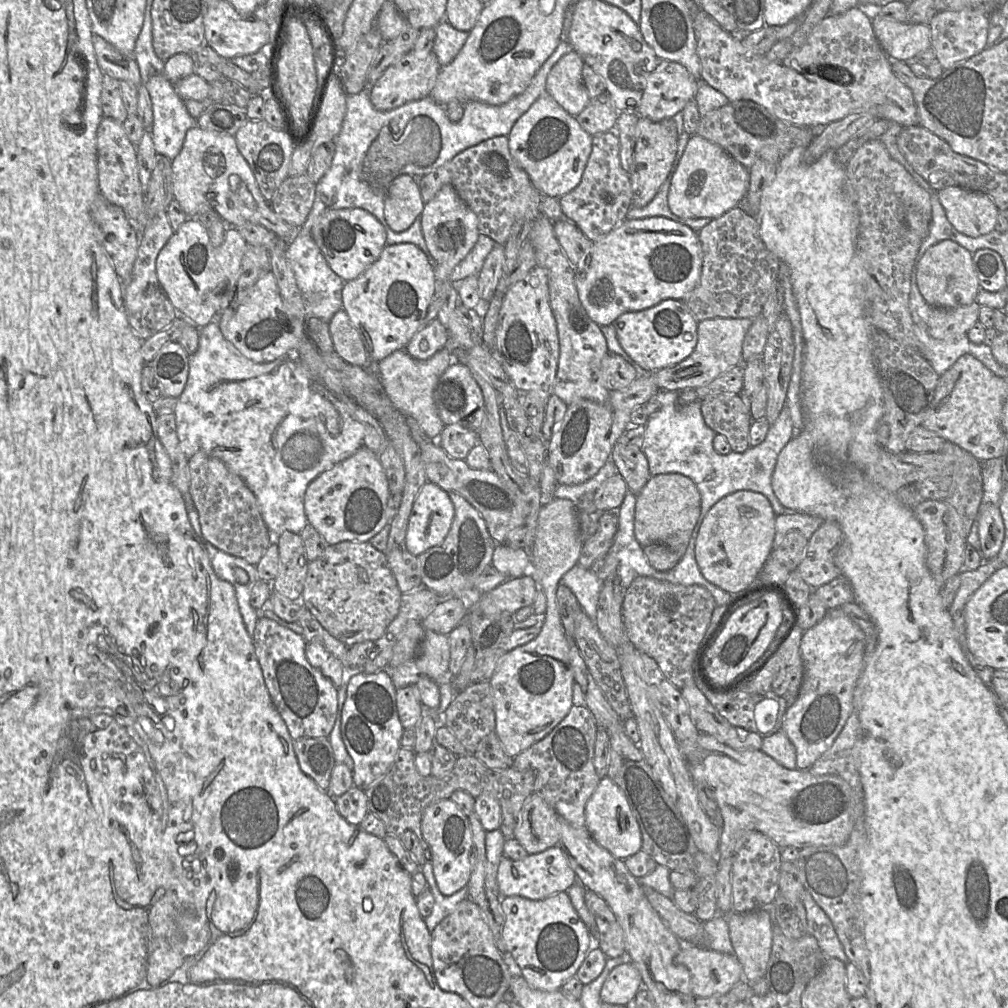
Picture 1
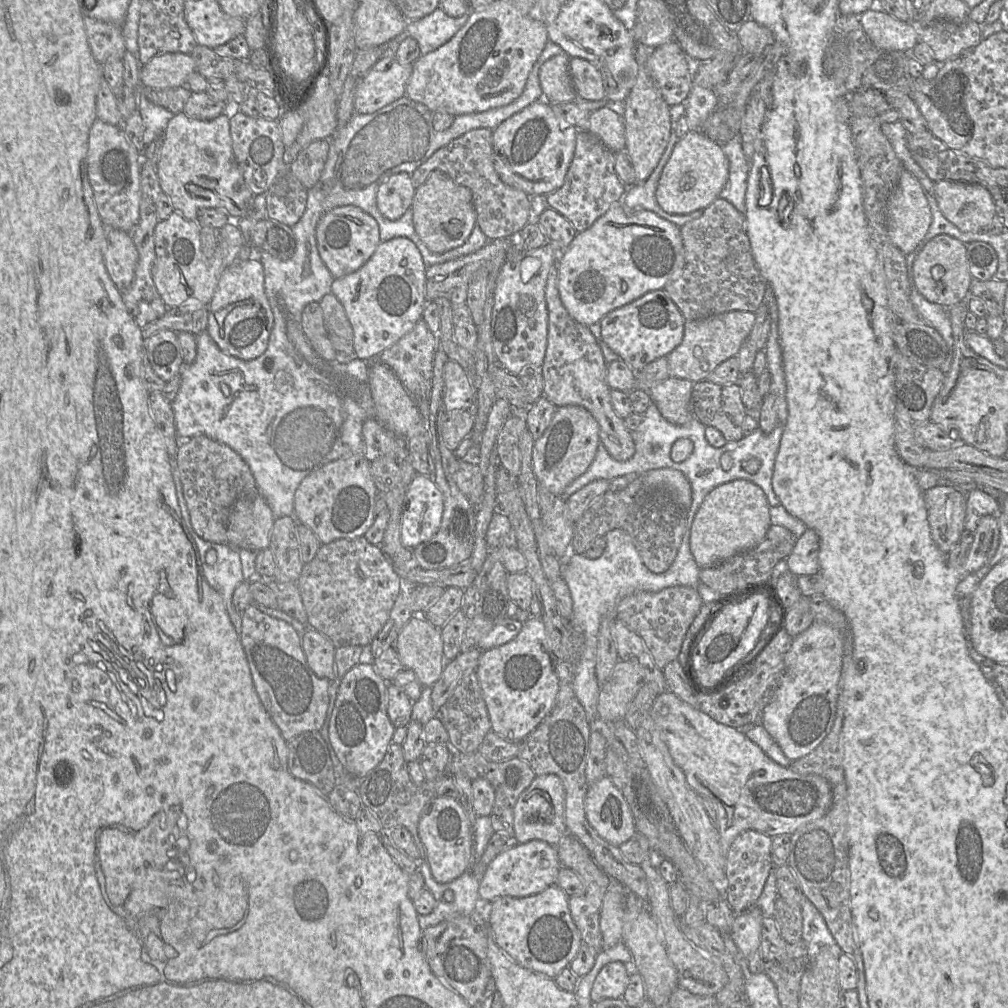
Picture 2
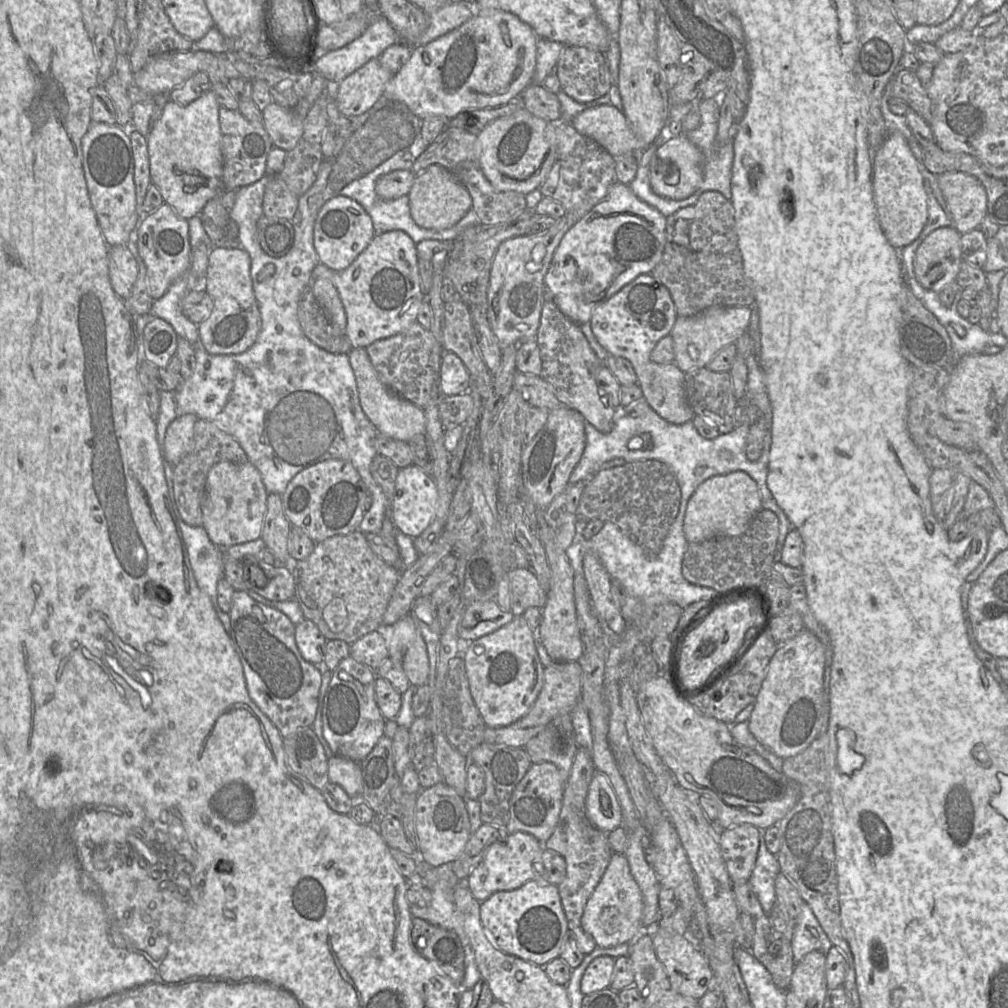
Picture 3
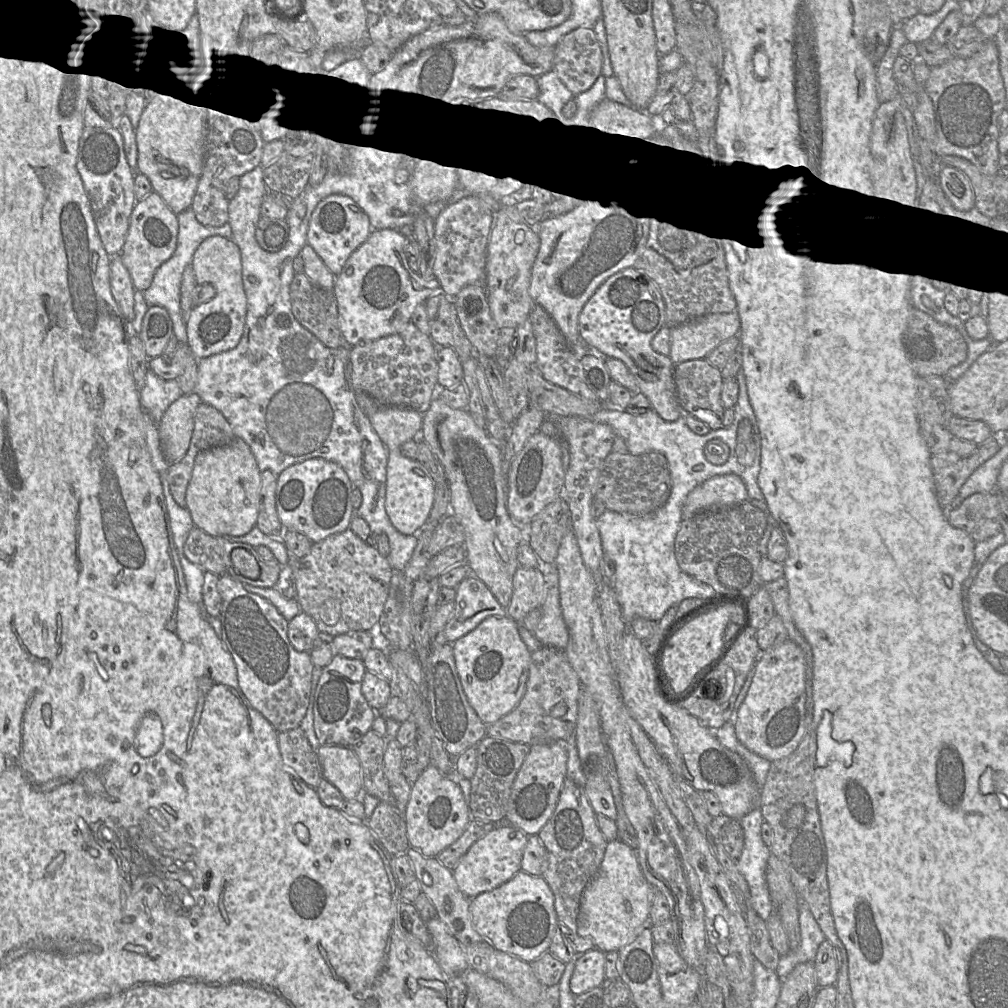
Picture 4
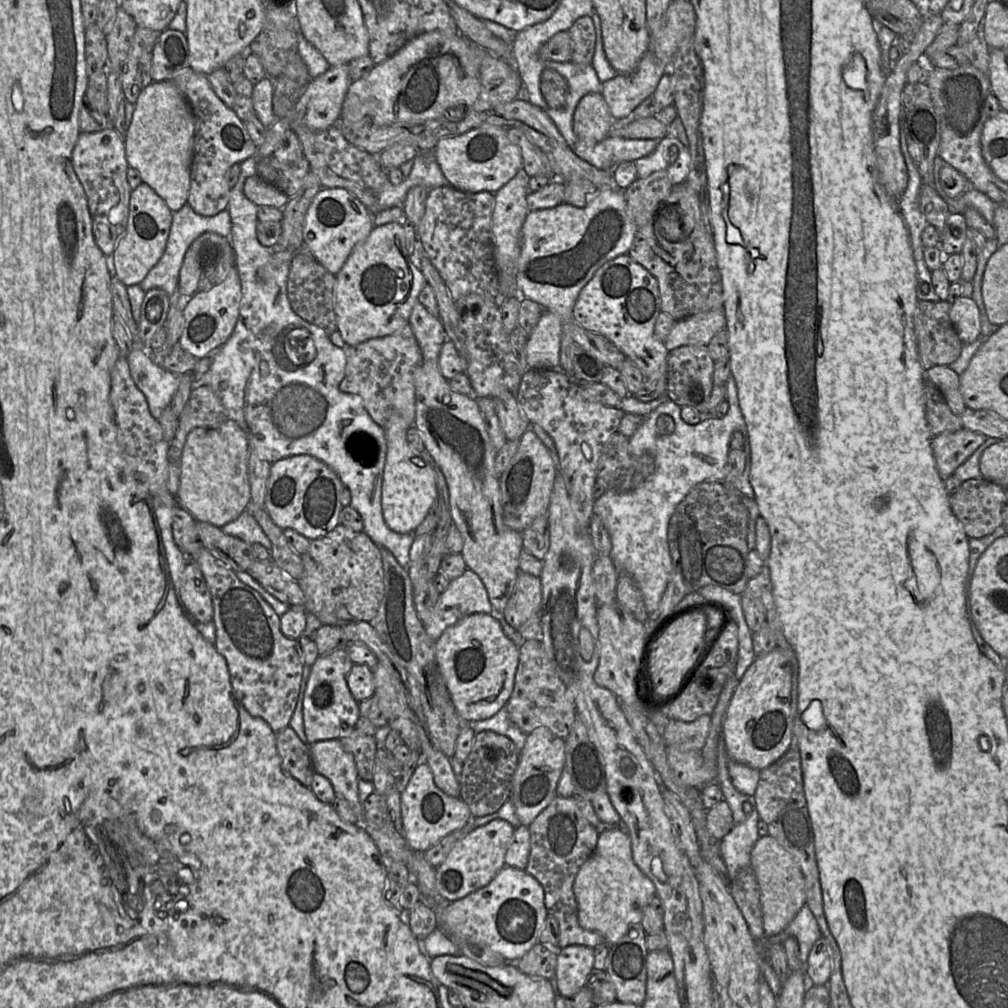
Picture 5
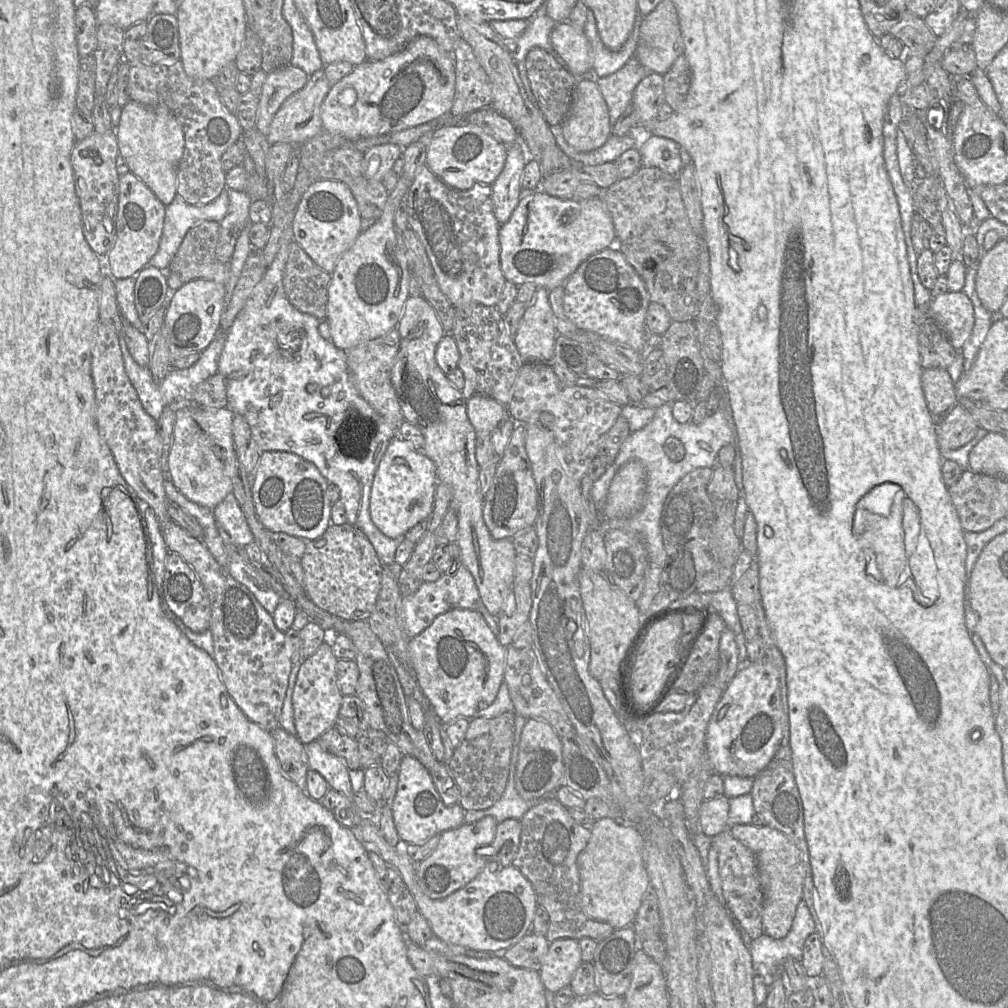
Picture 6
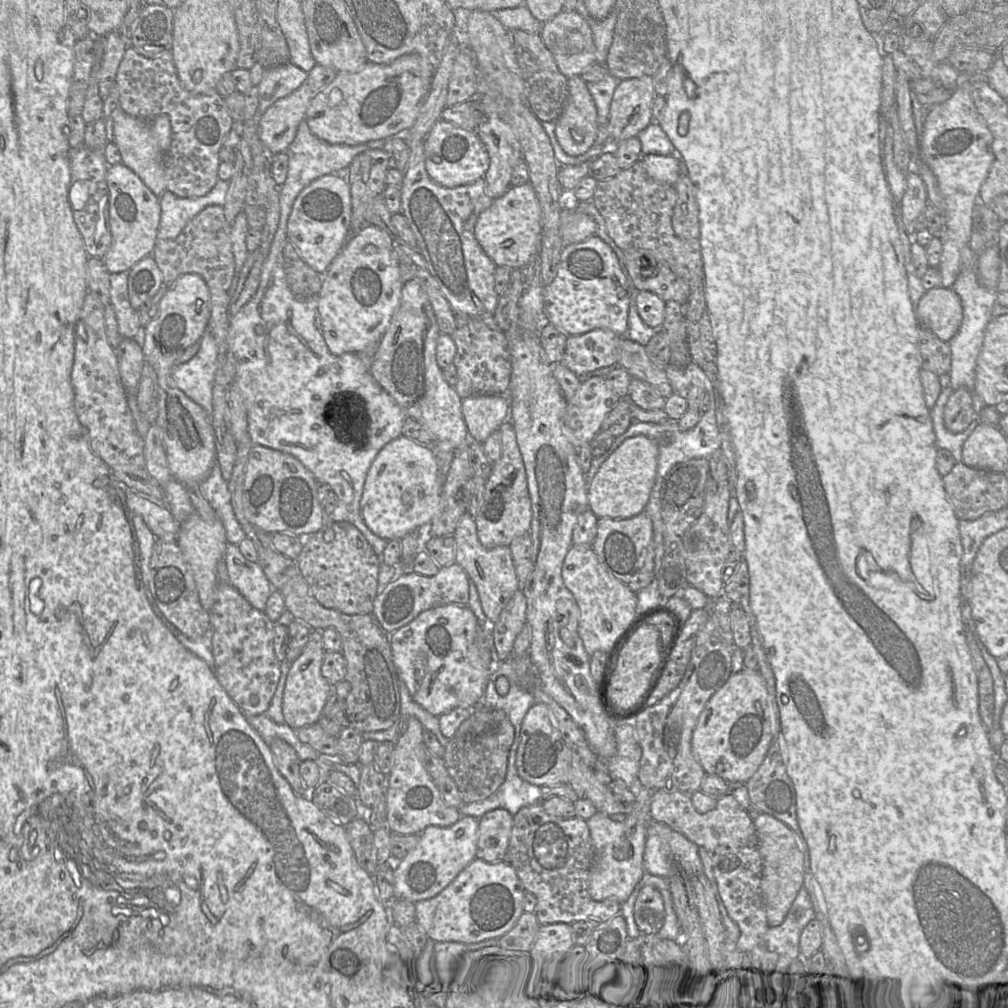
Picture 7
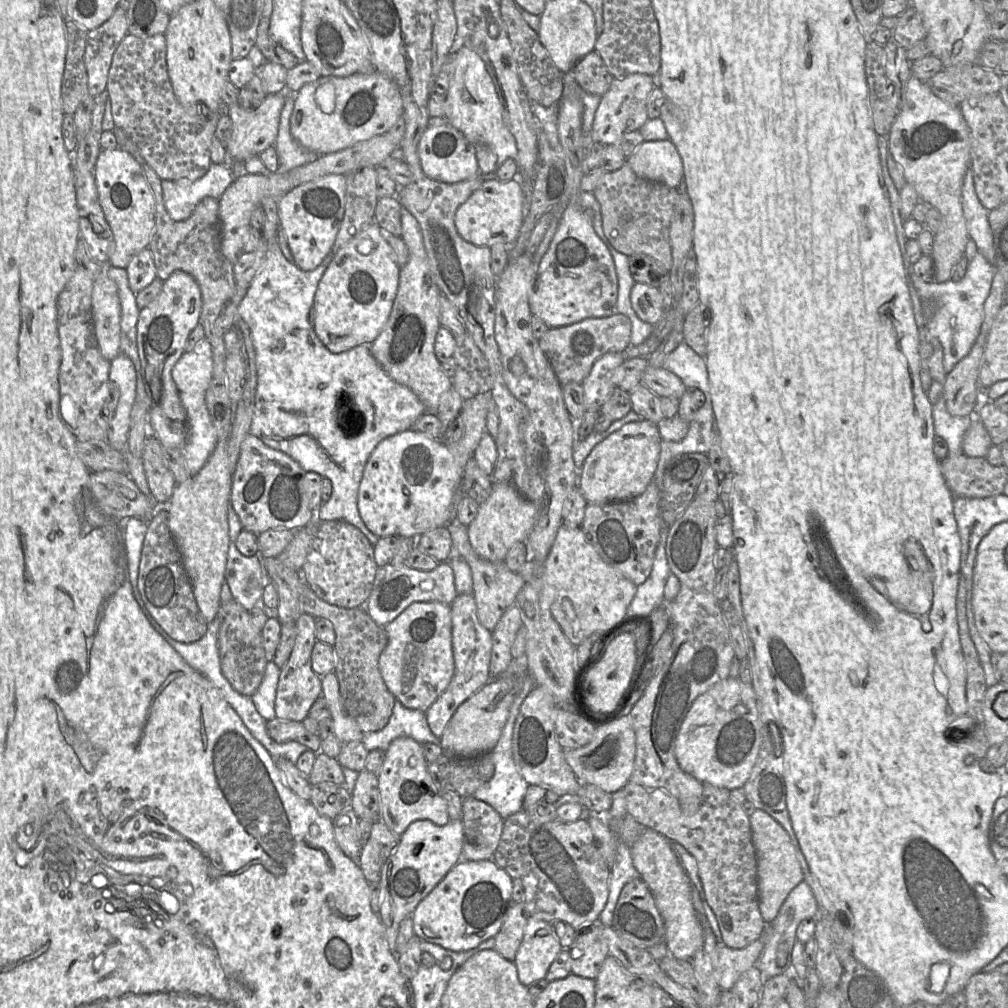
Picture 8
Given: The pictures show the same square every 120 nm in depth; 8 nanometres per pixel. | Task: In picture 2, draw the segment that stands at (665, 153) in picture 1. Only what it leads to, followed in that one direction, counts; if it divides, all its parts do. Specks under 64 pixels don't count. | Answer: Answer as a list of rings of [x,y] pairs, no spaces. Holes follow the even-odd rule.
[[[636,40],[635,58],[638,64],[636,82],[624,104],[625,149],[628,151],[635,173],[635,182],[645,181],[657,166],[671,135],[669,106],[662,98],[646,69],[652,48]]]

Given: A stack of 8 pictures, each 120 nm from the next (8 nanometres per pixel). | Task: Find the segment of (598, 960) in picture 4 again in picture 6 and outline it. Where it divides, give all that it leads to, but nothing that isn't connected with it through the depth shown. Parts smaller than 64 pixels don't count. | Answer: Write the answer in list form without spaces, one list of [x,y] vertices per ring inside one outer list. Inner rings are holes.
[[[561,938],[551,942],[538,972],[544,988],[556,993],[569,987],[575,971],[582,962],[577,940]]]

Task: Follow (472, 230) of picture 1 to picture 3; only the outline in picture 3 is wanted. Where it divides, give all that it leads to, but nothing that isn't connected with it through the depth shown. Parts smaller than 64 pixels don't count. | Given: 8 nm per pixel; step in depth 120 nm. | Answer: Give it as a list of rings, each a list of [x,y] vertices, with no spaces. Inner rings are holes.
[[[434,164],[418,175],[408,193],[410,215],[420,227],[445,230],[455,226],[471,209],[472,199],[459,179],[446,168]]]

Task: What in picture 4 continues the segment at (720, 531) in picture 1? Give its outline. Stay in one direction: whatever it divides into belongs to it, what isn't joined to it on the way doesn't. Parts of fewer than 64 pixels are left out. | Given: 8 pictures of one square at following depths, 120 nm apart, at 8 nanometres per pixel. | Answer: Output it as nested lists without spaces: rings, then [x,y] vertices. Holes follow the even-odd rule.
[[[736,474],[714,476],[698,485],[686,498],[683,519],[719,508],[727,508],[749,500],[743,480]]]

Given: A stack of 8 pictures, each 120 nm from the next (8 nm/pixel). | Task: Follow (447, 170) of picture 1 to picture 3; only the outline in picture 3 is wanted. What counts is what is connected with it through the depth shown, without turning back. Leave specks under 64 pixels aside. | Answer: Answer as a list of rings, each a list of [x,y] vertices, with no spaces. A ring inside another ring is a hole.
[[[447,127],[415,160],[411,172],[418,175],[430,165],[440,165],[454,174],[467,189],[472,199],[472,209],[483,226],[496,226],[516,221],[527,210],[525,195],[515,191],[494,188],[483,174],[476,156],[477,132]]]

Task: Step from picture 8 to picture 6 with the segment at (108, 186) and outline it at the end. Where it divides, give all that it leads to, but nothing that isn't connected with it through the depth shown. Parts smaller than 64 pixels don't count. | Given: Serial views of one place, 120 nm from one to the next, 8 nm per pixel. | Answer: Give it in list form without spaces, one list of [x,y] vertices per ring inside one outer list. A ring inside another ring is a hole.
[[[132,172],[120,175],[118,211],[116,217],[116,241],[108,254],[112,277],[124,279],[139,273],[148,267],[149,261],[157,253],[163,233],[166,206],[154,195],[154,193]]]

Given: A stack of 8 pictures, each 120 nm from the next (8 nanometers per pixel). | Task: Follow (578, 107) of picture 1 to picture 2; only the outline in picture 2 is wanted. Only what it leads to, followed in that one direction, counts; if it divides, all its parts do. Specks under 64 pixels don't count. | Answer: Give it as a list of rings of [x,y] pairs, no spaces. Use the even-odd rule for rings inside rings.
[[[562,53],[541,66],[540,84],[543,99],[548,103],[574,102],[578,98],[569,71],[570,59],[569,55]]]

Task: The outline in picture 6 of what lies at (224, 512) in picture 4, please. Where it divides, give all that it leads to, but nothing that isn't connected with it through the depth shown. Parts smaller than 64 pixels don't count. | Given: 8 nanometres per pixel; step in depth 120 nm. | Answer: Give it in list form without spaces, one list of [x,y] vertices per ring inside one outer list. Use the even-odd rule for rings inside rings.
[[[190,401],[172,402],[168,407],[175,410],[176,419],[167,462],[167,478],[190,501],[214,509],[233,490],[232,479],[238,464],[232,432],[234,413],[228,407],[204,408]]]

